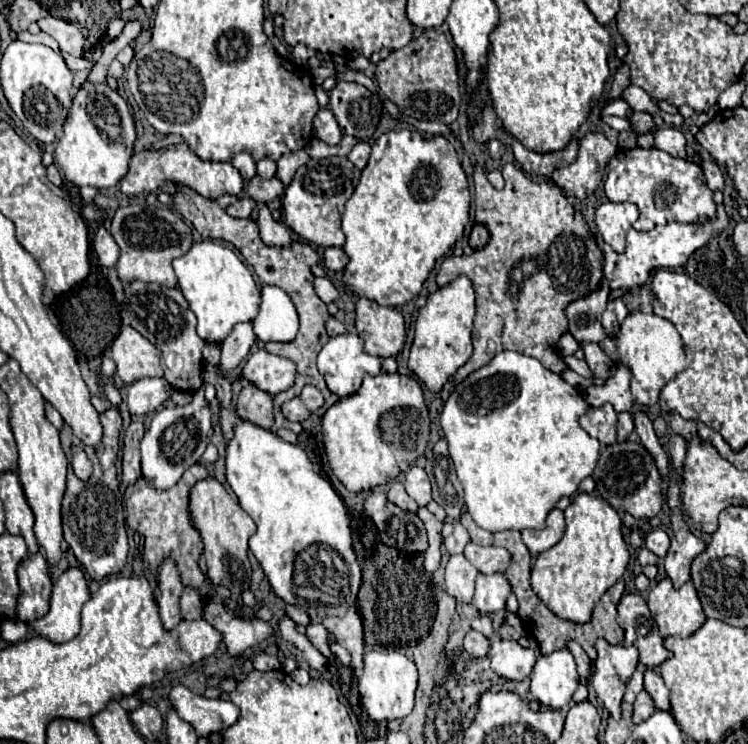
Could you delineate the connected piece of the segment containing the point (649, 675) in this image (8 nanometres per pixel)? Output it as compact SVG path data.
M654 671L644 673L644 689L652 697L658 711L670 711L670 697L668 697L670 691L666 689L664 679L658 673Z

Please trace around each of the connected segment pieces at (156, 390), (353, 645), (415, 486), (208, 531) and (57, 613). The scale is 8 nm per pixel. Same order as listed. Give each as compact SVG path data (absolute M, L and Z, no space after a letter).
M138 379L128 387L126 403L132 415L156 411L172 395L172 387L164 379Z
M354 607L348 609L344 617L326 617L322 625L328 629L330 637L348 649L352 655L352 669L358 675L362 671L362 655L364 655L364 635L362 635L362 619Z
M412 467L406 473L404 479L406 485L406 493L418 503L418 505L428 505L432 501L432 489L430 489L430 479L426 475L426 471L422 467Z
M206 477L190 489L188 509L190 521L194 529L198 529L204 543L208 577L212 579L212 583L228 587L232 595L240 595L242 591L250 589L252 569L248 561L248 539L256 531L252 517L238 505L238 501L232 495L228 495L224 485L214 477Z
M68 567L52 589L50 611L38 621L28 623L38 635L64 643L78 635L80 629L80 611L90 599L88 581L80 567Z

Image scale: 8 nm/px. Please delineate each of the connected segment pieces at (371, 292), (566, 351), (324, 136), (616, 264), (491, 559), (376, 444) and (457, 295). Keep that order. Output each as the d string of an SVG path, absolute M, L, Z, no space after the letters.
M390 129L382 133L372 143L368 165L362 169L356 191L350 201L346 201L346 211L342 215L342 231L346 235L346 247L342 249L348 255L348 265L342 273L344 285L356 295L386 307L398 307L418 297L436 259L444 257L462 237L464 225L470 219L468 211L470 191L466 173L462 171L454 145L446 137L434 135L426 139L412 129Z
M567 332L560 338L560 343L558 343L557 349L561 356L573 355L578 350L578 341Z
M320 107L314 121L314 133L316 133L316 139L328 143L328 145L338 145L342 141L342 133L340 133L340 127L332 115L330 109L326 107Z
M721 203L717 205L717 215L714 221L706 223L706 225L696 225L696 223L668 223L668 225L660 225L654 227L650 231L636 231L630 229L628 231L628 245L626 251L622 255L614 252L608 244L602 246L604 253L603 275L610 285L610 289L622 289L622 291L632 291L642 287L650 273L654 269L676 269L682 267L688 257L704 247L718 231L722 231L728 225L728 215L726 215L725 206Z
M470 541L464 555L480 573L504 573L510 565L510 553L504 547L482 547Z
M400 373L366 375L354 395L336 401L322 417L322 439L330 469L354 493L384 485L406 471L424 455L428 431L430 419L422 389L416 379Z
M458 277L436 293L428 295L426 307L416 319L414 343L408 357L408 369L432 391L438 393L444 383L472 355L472 323L474 323L474 289L468 277Z

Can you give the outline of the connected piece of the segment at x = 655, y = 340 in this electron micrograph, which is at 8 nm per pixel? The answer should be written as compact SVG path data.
M644 311L630 313L620 327L620 337L614 339L606 337L600 343L600 347L608 353L610 359L626 361L626 365L632 371L632 381L630 381L632 397L636 403L646 407L656 405L662 387L668 381L672 381L678 373L682 373L682 369L686 369L688 365L680 333L668 319L658 317L654 313L644 313Z

